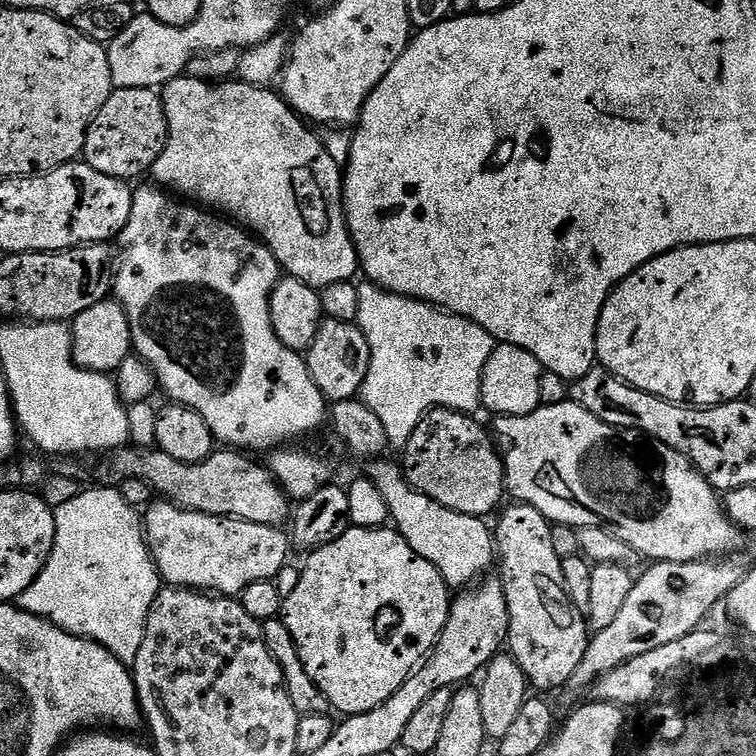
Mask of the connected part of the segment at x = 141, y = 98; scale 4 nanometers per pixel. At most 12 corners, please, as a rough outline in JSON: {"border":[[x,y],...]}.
{"border":[[118,88],[82,160],[132,182],[167,141],[161,93]]}

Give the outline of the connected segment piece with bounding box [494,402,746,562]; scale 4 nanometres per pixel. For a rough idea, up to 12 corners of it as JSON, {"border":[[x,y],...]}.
{"border":[[571,402],[497,416],[506,492],[648,562],[745,533],[678,450]]}

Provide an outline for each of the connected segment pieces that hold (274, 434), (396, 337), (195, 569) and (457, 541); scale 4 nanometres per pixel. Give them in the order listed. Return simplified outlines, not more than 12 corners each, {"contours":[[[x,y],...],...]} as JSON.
{"contours":[[[133,191],[114,296],[135,355],[221,445],[330,416],[282,346],[272,251]],[[358,287],[359,399],[403,450],[434,408],[475,413],[494,338]],[[163,498],[142,519],[165,585],[236,598],[289,563],[283,527]],[[373,459],[366,476],[396,531],[449,589],[494,564],[494,536]]]}

